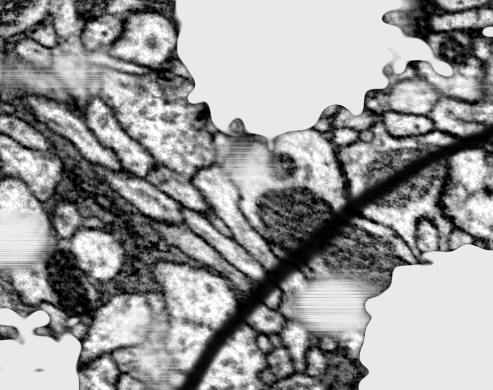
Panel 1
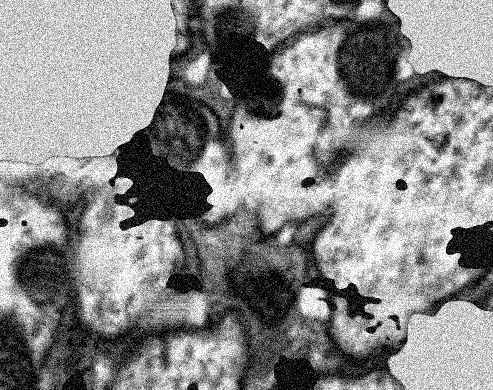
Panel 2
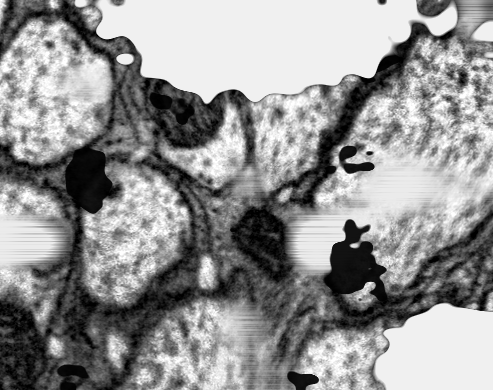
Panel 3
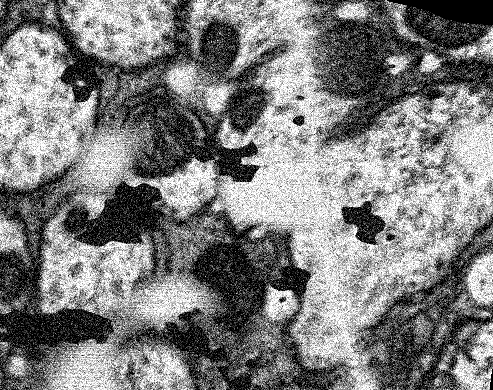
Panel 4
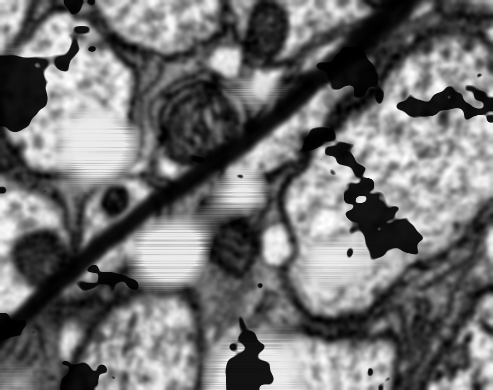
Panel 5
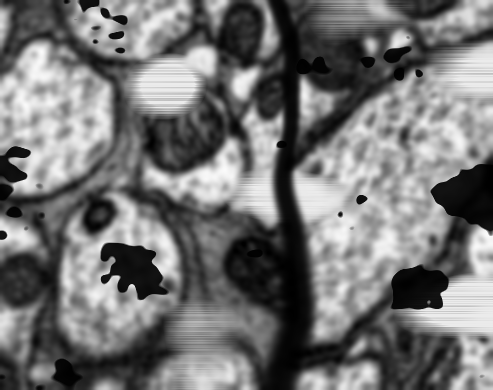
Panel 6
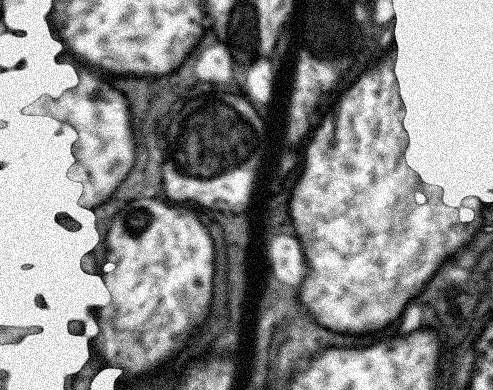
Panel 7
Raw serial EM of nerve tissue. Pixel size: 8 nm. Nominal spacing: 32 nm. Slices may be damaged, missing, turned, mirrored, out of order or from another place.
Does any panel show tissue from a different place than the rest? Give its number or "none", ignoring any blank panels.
1

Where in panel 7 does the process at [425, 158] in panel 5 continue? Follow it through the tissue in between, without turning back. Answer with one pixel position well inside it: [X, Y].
[393, 182]

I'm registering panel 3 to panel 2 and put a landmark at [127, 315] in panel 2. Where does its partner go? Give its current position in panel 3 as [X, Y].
[137, 279]

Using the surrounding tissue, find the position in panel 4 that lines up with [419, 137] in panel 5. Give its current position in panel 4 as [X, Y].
[408, 162]

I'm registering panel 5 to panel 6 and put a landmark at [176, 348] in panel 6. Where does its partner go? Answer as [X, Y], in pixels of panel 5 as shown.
[130, 301]

